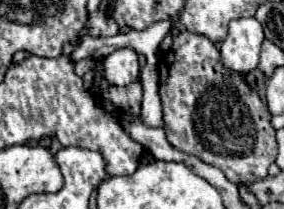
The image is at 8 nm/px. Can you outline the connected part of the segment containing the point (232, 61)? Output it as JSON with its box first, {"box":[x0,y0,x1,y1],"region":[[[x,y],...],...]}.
{"box":[221,17,263,73],"region":[[[255,17],[233,19],[229,23],[229,35],[221,45],[221,59],[225,67],[237,73],[253,71],[259,63],[263,39],[263,27]]]}

